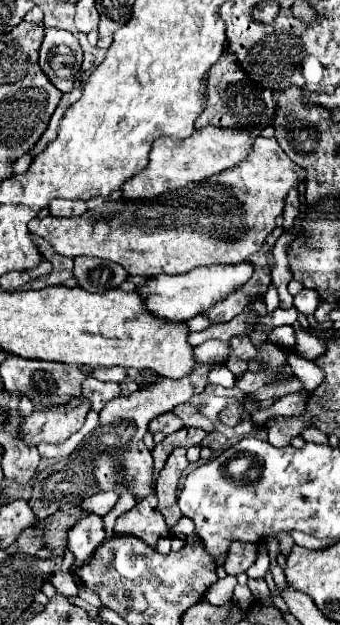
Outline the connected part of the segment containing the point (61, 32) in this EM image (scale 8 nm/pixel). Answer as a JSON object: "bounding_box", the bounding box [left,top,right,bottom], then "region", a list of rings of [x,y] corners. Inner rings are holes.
{"bounding_box":[40,27,82,93],"region":[[[48,27],[40,49],[40,67],[56,89],[70,93],[74,81],[82,75],[82,47],[78,39],[66,29]]]}

